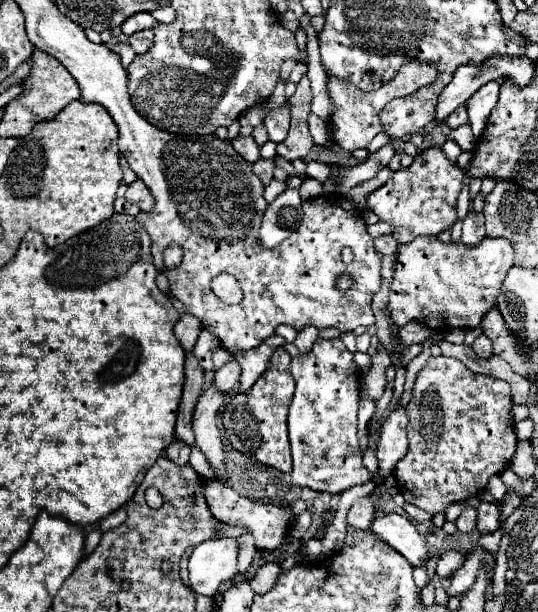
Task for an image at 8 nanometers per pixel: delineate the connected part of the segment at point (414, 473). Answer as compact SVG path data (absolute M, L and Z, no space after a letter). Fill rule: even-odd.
M446 356L430 358L428 364L426 364L426 366L418 372L418 376L416 376L412 400L410 400L410 404L408 404L408 428L406 428L406 432L408 432L410 450L408 450L408 454L404 456L404 460L398 462L396 472L394 472L394 476L396 476L396 480L398 480L398 488L404 488L404 490L406 490L406 492L402 492L402 494L406 496L406 502L408 502L408 504L414 504L414 506L418 506L418 508L422 508L422 510L426 510L428 514L434 516L434 514L438 514L438 512L444 512L444 510L446 510L450 504L454 504L454 502L466 502L468 498L472 498L472 496L484 492L484 490L486 490L486 484L488 484L488 480L490 480L490 476L500 474L500 472L510 464L510 460L514 458L514 452L516 452L516 442L518 442L518 440L516 440L516 434L514 434L514 420L512 420L510 410L512 410L512 398L510 398L510 384L508 384L508 382L498 380L498 378L494 378L494 376L474 374L474 372L470 372L460 360L456 360L456 358L446 358Z

